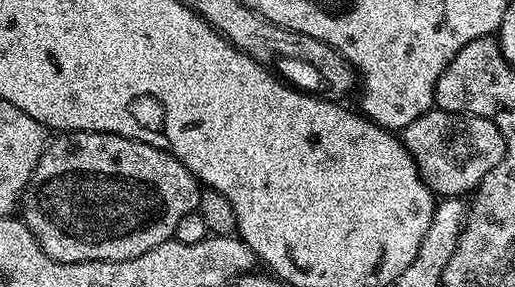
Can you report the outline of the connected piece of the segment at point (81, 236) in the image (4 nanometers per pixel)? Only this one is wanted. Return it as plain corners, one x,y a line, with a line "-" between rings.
66,131
56,136
57,140
50,142
46,146
45,152
39,157
39,165
35,169
35,173
31,177
29,186
26,187
24,196
19,204
19,215
23,222
29,226
31,233
39,241
39,245
50,255
55,261
63,261
64,263
78,263
79,261
127,261
131,257
139,257
139,253
147,253
147,249
155,249
155,245
163,245
169,239
174,238
177,233
179,221
183,221
183,217
194,214
198,210
197,202
201,199
202,184
197,182
197,178
186,169
171,153
167,153
163,149
159,149
155,145
147,145
143,141
135,141
128,139
122,135
112,135
109,131

